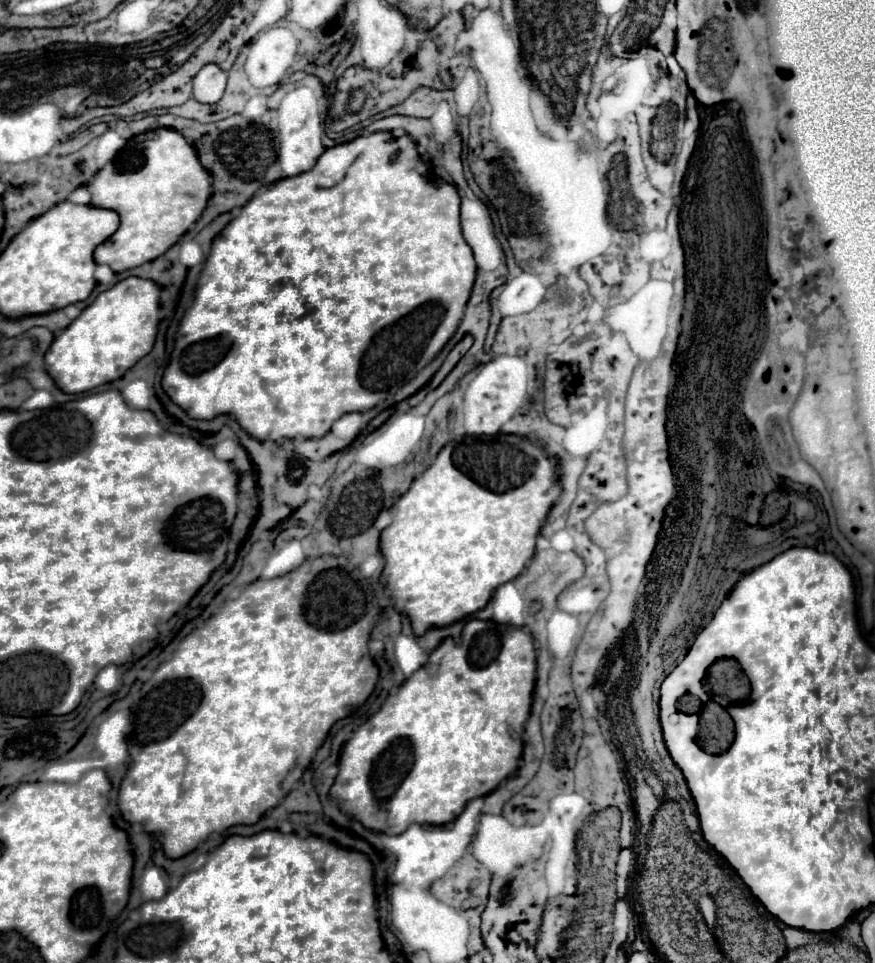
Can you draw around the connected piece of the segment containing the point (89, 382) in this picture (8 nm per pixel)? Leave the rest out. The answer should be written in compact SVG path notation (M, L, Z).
M135 276L101 292L49 346L45 364L55 384L67 394L89 392L121 378L137 360L147 356L153 350L159 328L159 294L159 284Z

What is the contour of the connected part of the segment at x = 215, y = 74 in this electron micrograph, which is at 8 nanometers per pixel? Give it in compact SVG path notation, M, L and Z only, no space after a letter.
M205 64L193 80L193 96L203 104L215 104L225 92L225 84L227 72L217 64Z

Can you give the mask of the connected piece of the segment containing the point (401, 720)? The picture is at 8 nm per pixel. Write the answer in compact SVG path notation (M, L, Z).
M469 620L463 628L463 634L459 640L453 638L445 638L433 652L431 652L431 660L419 668L413 676L409 676L401 686L397 694L387 696L385 704L381 706L381 710L371 716L355 734L353 738L345 744L345 750L341 754L339 760L339 776L331 788L331 796L343 800L341 802L341 810L351 812L365 828L371 830L381 830L385 834L401 834L405 832L405 828L409 828L411 824L447 824L451 820L455 820L465 804L477 796L487 796L489 792L493 792L503 780L511 778L517 774L519 768L519 760L523 754L523 740L521 734L525 732L525 724L529 720L529 712L531 712L531 702L533 702L533 688L535 688L535 672L537 672L537 664L535 664L535 648L533 648L533 636L529 632L525 632L523 628L515 628L515 626L507 626L507 624L499 624L499 622L491 622L491 620Z

